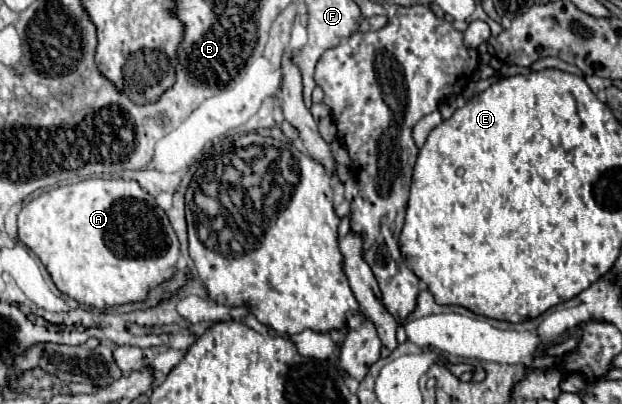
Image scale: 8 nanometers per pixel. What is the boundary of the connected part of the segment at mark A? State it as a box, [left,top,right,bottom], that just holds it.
[19,179,179,309]

